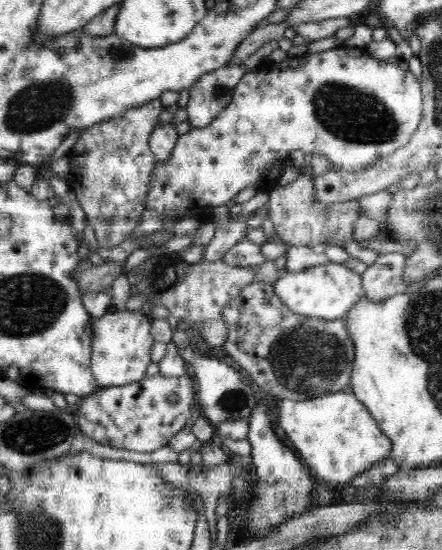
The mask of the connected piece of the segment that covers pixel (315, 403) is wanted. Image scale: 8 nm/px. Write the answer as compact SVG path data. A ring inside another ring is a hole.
M349 389L305 401L279 399L276 412L278 426L294 442L305 466L314 477L332 485L350 483L362 471L374 468L380 459L389 457L391 440L380 430L366 405Z

